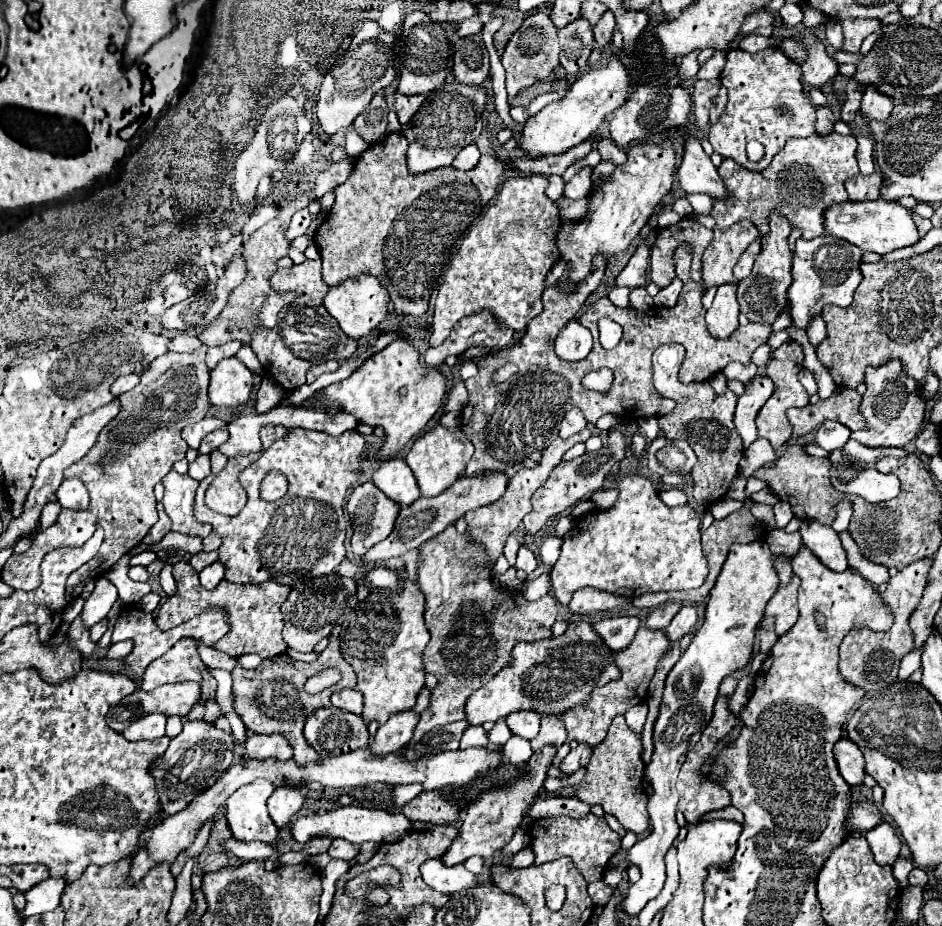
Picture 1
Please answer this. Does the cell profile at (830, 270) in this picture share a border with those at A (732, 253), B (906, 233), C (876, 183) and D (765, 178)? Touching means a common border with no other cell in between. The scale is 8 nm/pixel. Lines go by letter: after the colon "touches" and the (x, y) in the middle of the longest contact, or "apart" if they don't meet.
A: apart
B: touches (846, 241)
C: apart
D: touches (813, 238)

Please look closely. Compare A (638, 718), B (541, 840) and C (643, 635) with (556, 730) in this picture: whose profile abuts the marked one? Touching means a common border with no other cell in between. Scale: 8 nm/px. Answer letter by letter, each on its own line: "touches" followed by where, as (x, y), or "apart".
A: apart
B: apart
C: touches (565, 728)

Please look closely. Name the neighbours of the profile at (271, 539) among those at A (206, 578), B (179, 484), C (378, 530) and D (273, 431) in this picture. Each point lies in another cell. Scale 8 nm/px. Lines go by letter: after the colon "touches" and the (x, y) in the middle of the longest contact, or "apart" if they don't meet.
A: touches (224, 568)
B: touches (195, 515)
C: touches (347, 497)
D: touches (277, 440)

